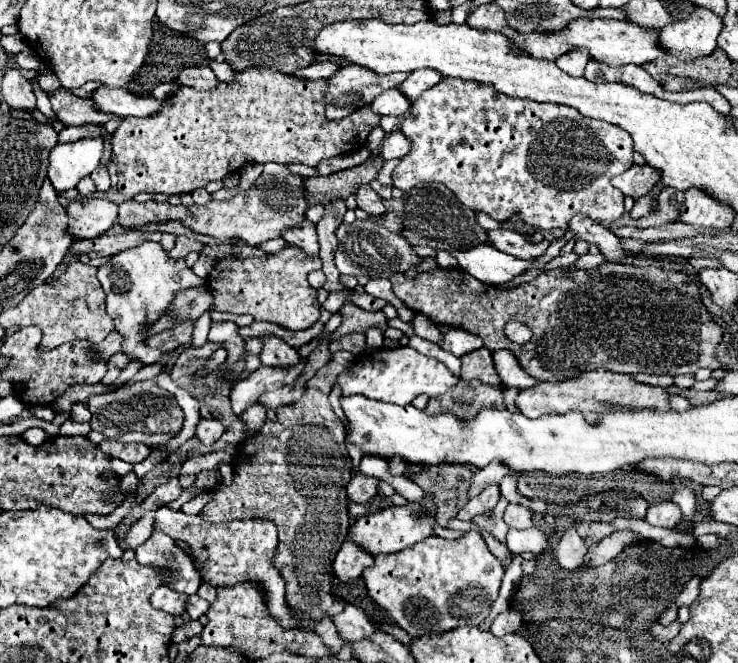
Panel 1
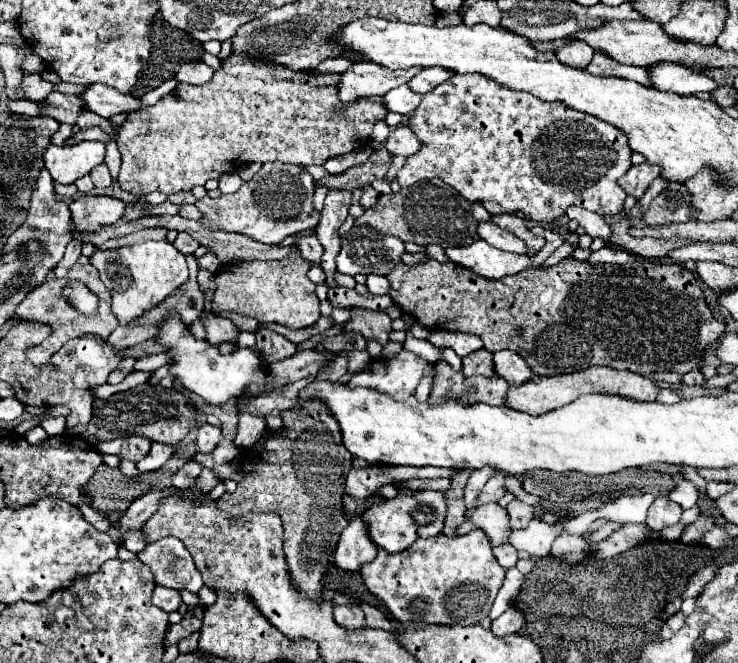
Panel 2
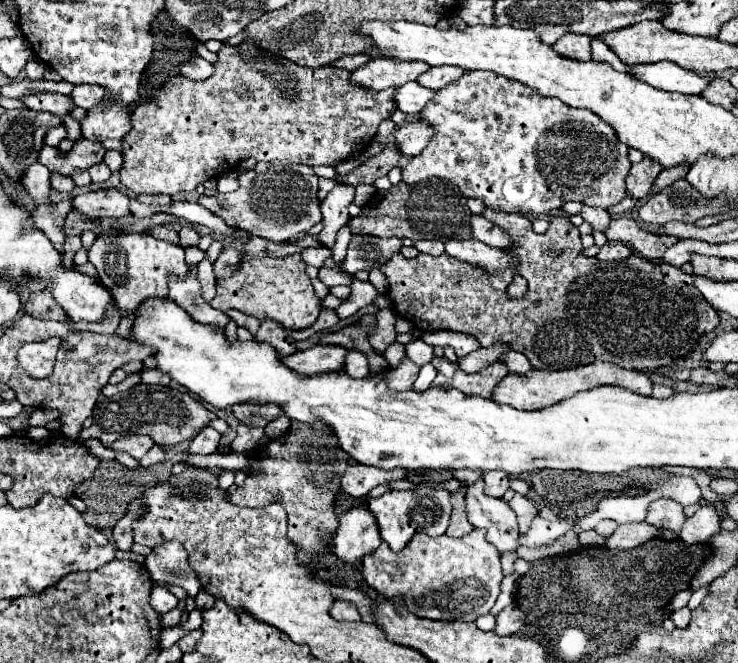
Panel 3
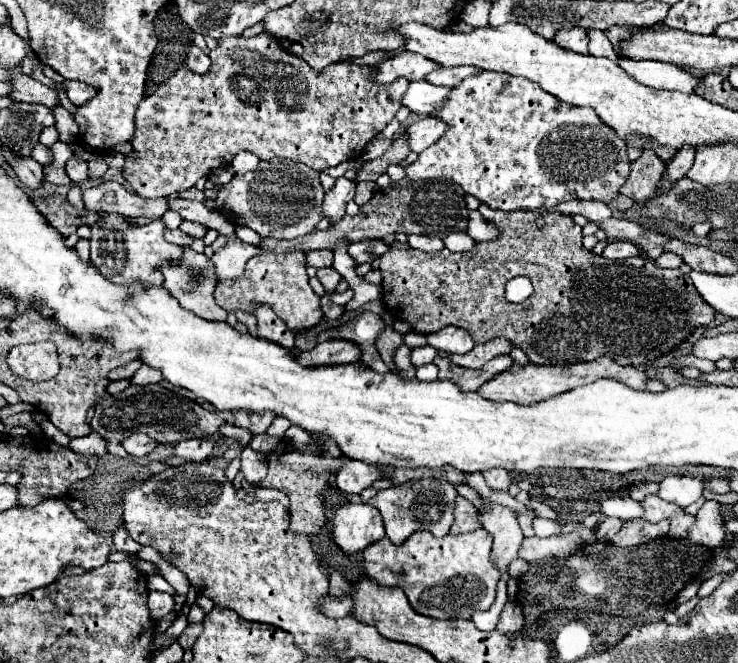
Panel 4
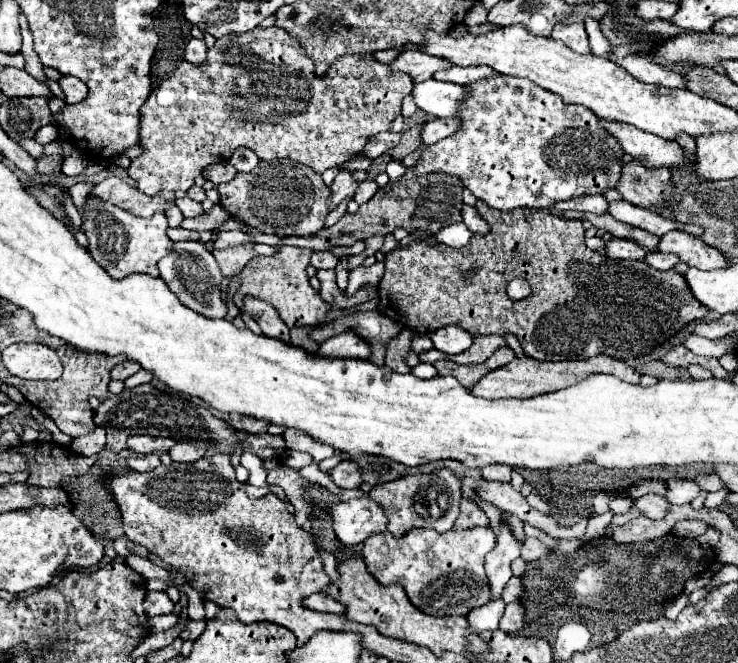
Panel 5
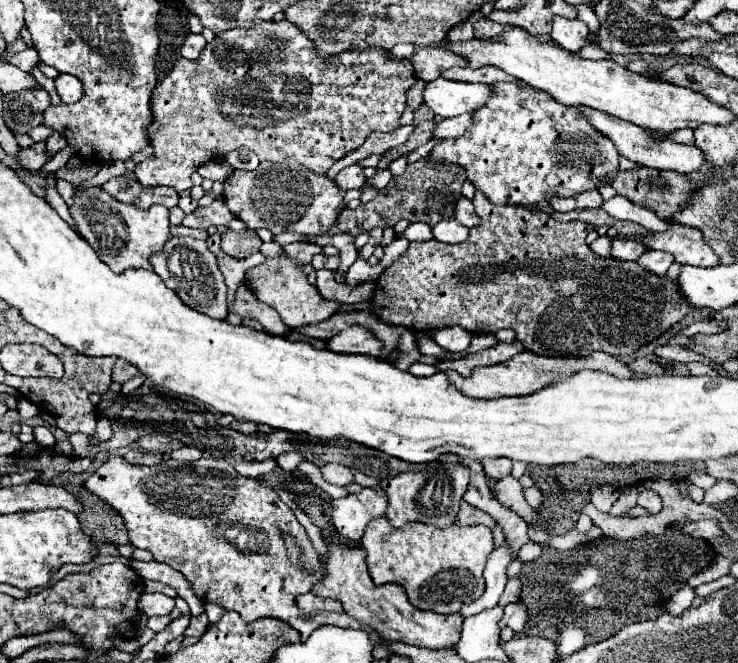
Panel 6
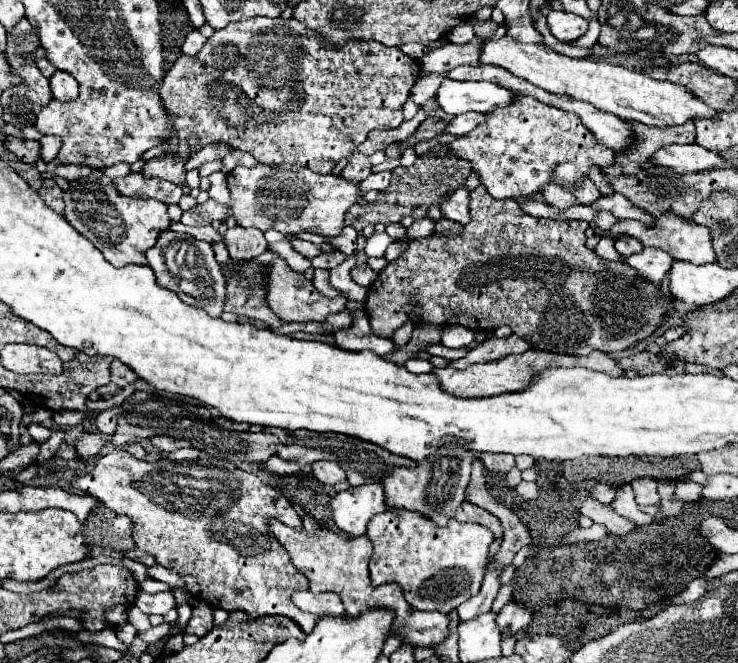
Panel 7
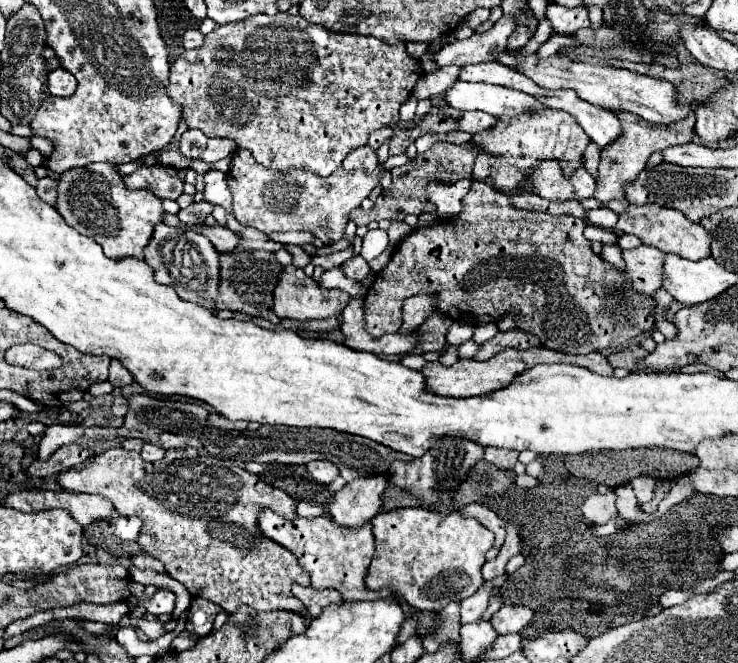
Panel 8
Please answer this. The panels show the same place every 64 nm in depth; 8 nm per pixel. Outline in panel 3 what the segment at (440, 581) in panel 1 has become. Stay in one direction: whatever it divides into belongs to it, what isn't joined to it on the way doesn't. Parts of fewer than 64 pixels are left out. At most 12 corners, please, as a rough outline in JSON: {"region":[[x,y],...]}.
{"region":[[484,530],[418,532],[362,558],[370,588],[430,620],[496,604],[500,554]]}

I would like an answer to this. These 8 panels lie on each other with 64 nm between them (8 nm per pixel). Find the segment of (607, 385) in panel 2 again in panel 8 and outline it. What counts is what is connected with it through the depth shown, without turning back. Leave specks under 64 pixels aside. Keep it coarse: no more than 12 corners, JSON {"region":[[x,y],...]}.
{"region":[[544,346],[504,348],[490,360],[426,362],[426,390],[466,398],[504,388],[542,362],[612,376],[600,352],[564,354]]}

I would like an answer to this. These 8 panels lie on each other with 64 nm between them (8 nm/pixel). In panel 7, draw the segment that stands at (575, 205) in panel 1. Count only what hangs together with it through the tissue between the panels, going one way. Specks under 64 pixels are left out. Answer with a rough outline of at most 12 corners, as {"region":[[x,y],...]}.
{"region":[[522,96],[454,140],[498,200],[574,188],[614,152],[576,114]]}

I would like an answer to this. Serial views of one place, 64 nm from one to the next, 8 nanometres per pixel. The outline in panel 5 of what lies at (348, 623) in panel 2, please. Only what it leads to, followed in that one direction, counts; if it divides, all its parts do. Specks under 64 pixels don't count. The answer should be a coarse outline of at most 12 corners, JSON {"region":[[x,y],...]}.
{"region":[[310,594],[302,602],[308,610],[344,614],[334,598]]}

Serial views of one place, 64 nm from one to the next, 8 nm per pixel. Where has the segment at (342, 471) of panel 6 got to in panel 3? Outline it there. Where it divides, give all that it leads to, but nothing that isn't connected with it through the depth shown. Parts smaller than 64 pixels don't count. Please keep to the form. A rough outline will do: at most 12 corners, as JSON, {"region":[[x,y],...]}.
{"region":[[350,464],[340,480],[354,498],[392,480],[402,480],[402,468],[380,470]]}

